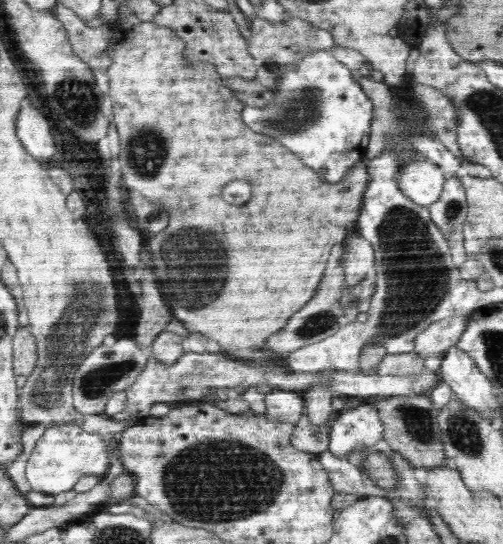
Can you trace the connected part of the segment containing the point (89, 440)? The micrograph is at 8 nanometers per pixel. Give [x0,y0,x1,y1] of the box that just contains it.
[25,425,117,495]

